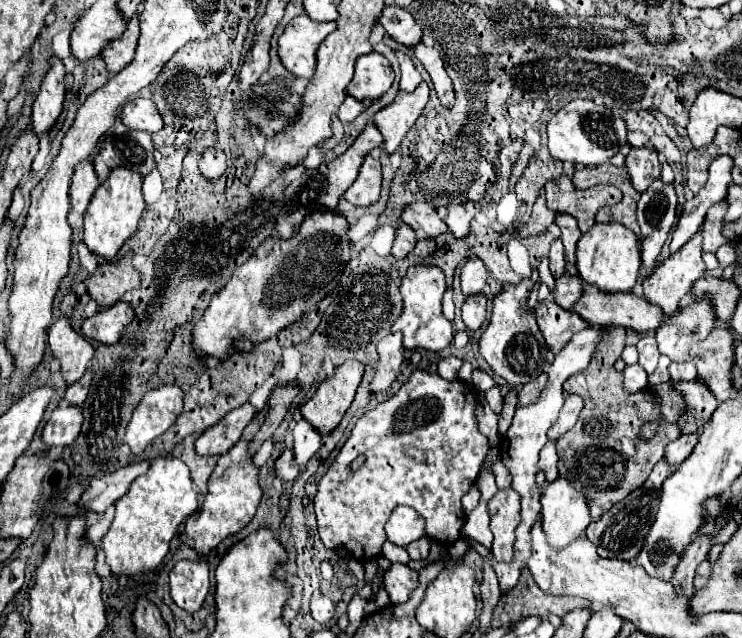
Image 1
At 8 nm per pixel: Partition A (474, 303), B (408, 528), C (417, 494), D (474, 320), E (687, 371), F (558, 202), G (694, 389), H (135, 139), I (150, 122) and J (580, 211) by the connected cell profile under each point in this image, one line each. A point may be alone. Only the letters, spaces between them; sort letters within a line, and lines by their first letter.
A D
B
C
E
F J
G
H
I

